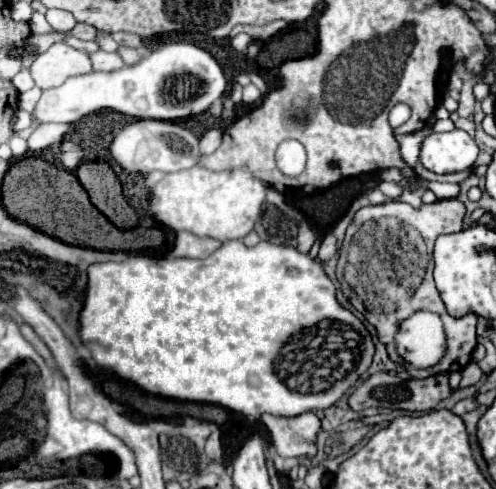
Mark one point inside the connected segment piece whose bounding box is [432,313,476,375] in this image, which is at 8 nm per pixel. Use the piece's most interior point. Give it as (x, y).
(460, 346)

